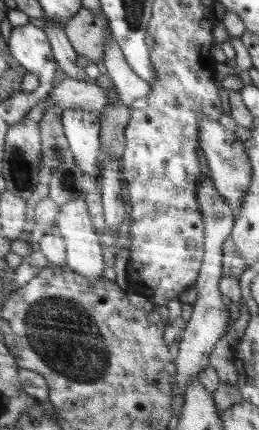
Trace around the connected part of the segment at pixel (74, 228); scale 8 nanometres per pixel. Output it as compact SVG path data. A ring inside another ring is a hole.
M79 197L70 200L59 207L56 215L56 228L62 236L66 248L65 264L68 269L86 277L90 282L98 283L104 279L104 270L107 268L102 257L103 248L100 246L100 238L97 234L90 212L86 206L86 198Z

